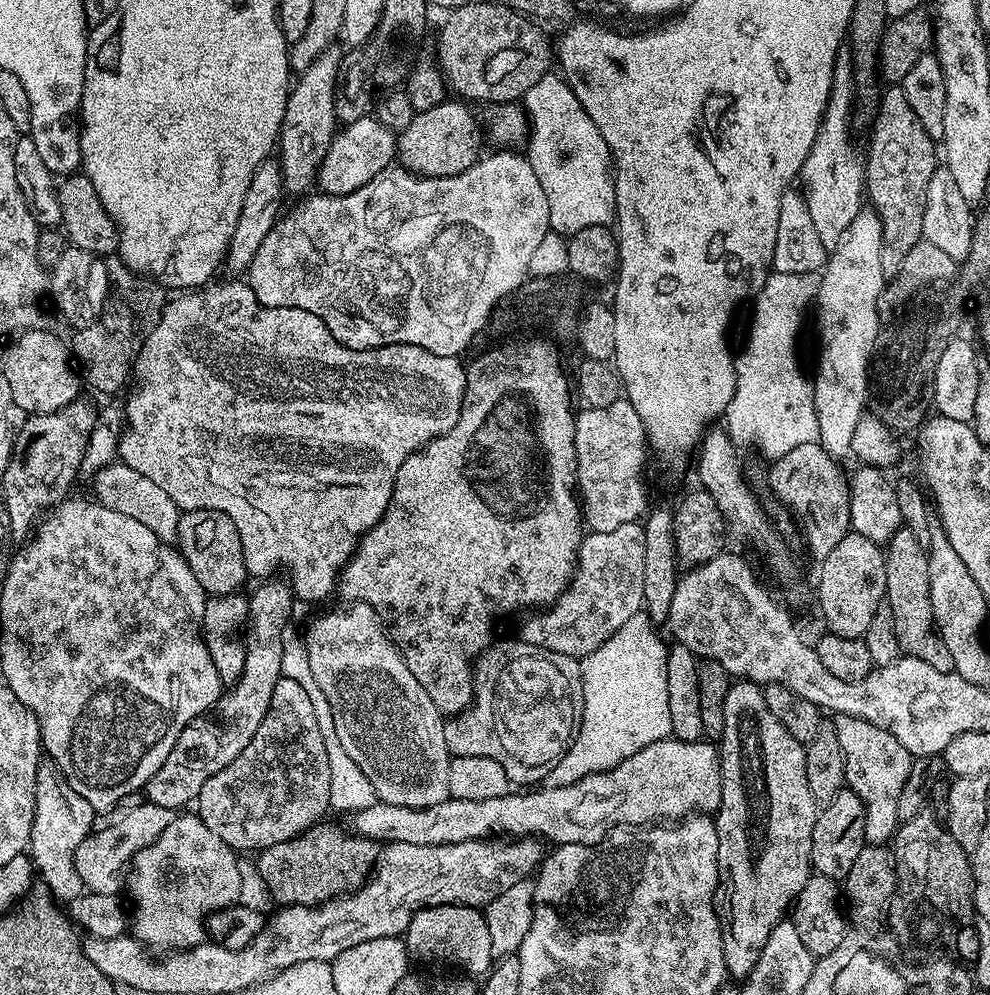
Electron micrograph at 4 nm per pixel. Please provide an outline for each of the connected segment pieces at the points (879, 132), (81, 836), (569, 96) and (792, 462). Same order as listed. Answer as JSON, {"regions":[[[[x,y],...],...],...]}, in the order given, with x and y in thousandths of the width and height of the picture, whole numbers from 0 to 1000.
{"regions":[[[[912,87],[892,89],[883,114],[881,139],[875,157],[875,197],[891,223],[891,275],[904,279],[915,263],[915,255],[931,240],[931,215],[935,215],[935,187],[947,167],[947,145],[935,135],[927,115],[915,103]]],[[[41,771],[36,783],[36,801],[34,802],[34,830],[30,834],[28,852],[30,863],[39,883],[53,895],[58,906],[78,905],[86,895],[85,887],[79,882],[75,870],[75,858],[79,850],[94,835],[93,820],[95,813],[83,798],[72,792],[62,776],[56,771]]],[[[555,74],[543,78],[527,98],[527,108],[533,114],[535,132],[531,142],[531,156],[547,183],[547,191],[554,204],[554,228],[557,232],[573,239],[592,227],[617,226],[622,220],[622,186],[620,173],[616,168],[616,154],[612,139],[604,135],[604,127],[596,123],[596,115],[588,111],[588,103],[576,90],[569,75]]],[[[827,444],[805,448],[798,456],[790,456],[779,467],[776,482],[784,498],[797,507],[812,526],[812,543],[824,561],[831,561],[851,545],[861,530],[859,517],[859,482],[848,471],[849,463],[837,456]]]]}

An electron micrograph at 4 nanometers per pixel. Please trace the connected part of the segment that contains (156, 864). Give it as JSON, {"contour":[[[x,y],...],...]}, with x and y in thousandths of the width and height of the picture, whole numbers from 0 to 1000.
{"contour":[[[178,818],[175,819],[172,830],[168,830],[168,834],[164,834],[164,838],[156,846],[152,846],[152,850],[147,850],[143,853],[135,863],[133,863],[131,869],[131,875],[127,880],[127,896],[133,899],[133,905],[137,908],[137,918],[134,916],[131,921],[131,937],[136,941],[142,949],[148,951],[151,954],[166,957],[162,959],[174,959],[179,955],[189,955],[207,948],[208,945],[208,926],[213,917],[219,917],[225,913],[230,913],[233,909],[241,906],[242,899],[240,898],[240,860],[237,855],[234,854],[228,846],[224,846],[223,842],[220,842],[219,838],[208,830],[208,827],[204,826],[200,819],[193,818],[193,820],[186,820],[190,818]]]}

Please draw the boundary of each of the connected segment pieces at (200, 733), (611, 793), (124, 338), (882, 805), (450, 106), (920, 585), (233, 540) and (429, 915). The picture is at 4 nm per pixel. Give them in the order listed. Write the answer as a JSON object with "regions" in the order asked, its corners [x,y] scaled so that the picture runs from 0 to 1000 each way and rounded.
{"regions":[[[[271,581],[260,589],[251,599],[251,626],[245,632],[246,652],[248,652],[248,663],[244,665],[244,677],[238,687],[233,688],[218,705],[216,714],[211,715],[205,720],[196,722],[180,738],[176,754],[168,758],[168,766],[152,781],[145,789],[143,796],[147,801],[148,807],[175,814],[186,814],[190,807],[192,809],[201,802],[201,795],[207,789],[210,782],[220,778],[225,771],[232,769],[232,766],[240,762],[240,758],[253,748],[253,744],[261,735],[261,730],[273,714],[274,697],[277,696],[277,689],[280,689],[285,676],[285,649],[289,632],[287,626],[295,619],[295,607],[297,608],[297,596],[295,588],[290,582]]],[[[676,742],[657,746],[644,758],[636,758],[636,762],[624,766],[617,776],[601,776],[583,788],[517,794],[507,802],[454,802],[433,812],[382,806],[359,817],[354,832],[359,839],[388,848],[418,846],[418,850],[438,850],[501,841],[548,842],[559,844],[557,847],[562,850],[596,850],[607,848],[618,833],[627,830],[655,830],[660,826],[683,826],[700,818],[722,817],[728,802],[724,749],[710,743]]],[[[113,259],[109,265],[109,298],[105,302],[105,310],[100,311],[99,317],[93,323],[93,332],[103,332],[103,338],[111,340],[113,350],[123,350],[127,360],[127,370],[135,370],[137,357],[141,355],[141,349],[147,344],[152,332],[160,328],[162,318],[166,315],[168,305],[167,286],[153,277],[142,277],[139,273],[125,266],[124,261]]],[[[844,720],[842,727],[855,766],[854,789],[871,802],[875,814],[873,843],[877,848],[896,849],[911,827],[907,822],[907,801],[911,798],[911,790],[915,790],[923,762],[899,734],[891,734],[891,730],[883,730],[883,726],[863,720]]],[[[449,98],[442,107],[421,112],[414,127],[402,135],[400,151],[403,164],[421,177],[458,177],[479,167],[487,157],[487,125],[472,108],[476,109],[464,99]]],[[[910,530],[895,548],[895,606],[903,621],[903,637],[907,637],[907,649],[914,659],[922,659],[943,673],[964,675],[964,661],[956,653],[949,636],[945,634],[943,613],[939,609],[939,569],[937,552],[918,531]]],[[[201,511],[195,515],[183,514],[177,546],[182,558],[190,564],[192,573],[196,573],[196,581],[200,581],[211,600],[241,596],[246,583],[252,582],[240,533],[236,525],[220,513]]],[[[439,909],[436,913],[427,913],[418,919],[406,944],[417,962],[458,969],[461,972],[458,974],[478,983],[488,982],[499,968],[491,923],[484,912],[475,909]]]]}

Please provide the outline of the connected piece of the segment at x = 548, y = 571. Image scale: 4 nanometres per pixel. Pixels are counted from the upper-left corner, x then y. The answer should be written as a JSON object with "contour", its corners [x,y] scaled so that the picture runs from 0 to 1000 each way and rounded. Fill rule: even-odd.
{"contour":[[[552,340],[525,342],[522,346],[505,346],[502,350],[491,351],[477,363],[472,363],[471,392],[463,424],[459,424],[459,428],[451,436],[421,450],[414,456],[414,460],[410,460],[410,464],[406,464],[396,489],[396,503],[392,512],[386,522],[364,540],[359,555],[341,580],[341,595],[348,599],[348,604],[374,609],[384,618],[384,626],[388,628],[392,642],[408,658],[410,669],[414,669],[414,677],[422,681],[426,693],[434,697],[434,706],[438,706],[438,710],[446,718],[467,716],[477,707],[479,664],[498,646],[497,634],[500,633],[501,626],[524,611],[541,613],[560,606],[572,594],[582,575],[582,557],[592,535],[588,530],[588,507],[584,502],[582,484],[582,420],[580,409],[578,410],[580,394],[576,389],[575,375],[574,378],[570,375],[566,362],[566,350]]]}

